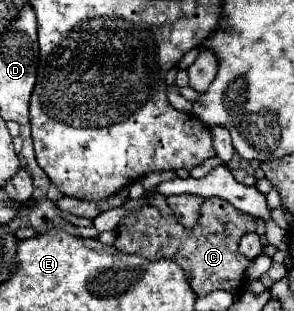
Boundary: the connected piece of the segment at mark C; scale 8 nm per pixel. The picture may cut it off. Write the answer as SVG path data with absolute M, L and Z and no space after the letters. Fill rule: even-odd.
M156 193L152 199L146 201L146 205L128 213L120 221L120 225L116 227L114 247L122 249L122 253L128 255L142 255L150 261L158 261L158 259L176 261L184 269L186 281L190 283L196 295L206 295L218 289L238 295L244 291L246 267L250 261L234 247L238 247L240 237L248 231L256 231L254 217L240 213L224 199L216 199L216 197L204 201L202 217L198 225L194 225L192 229L178 225L176 217L172 217L172 211L168 209L166 197Z

